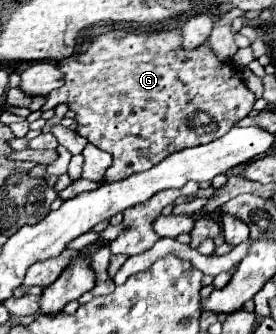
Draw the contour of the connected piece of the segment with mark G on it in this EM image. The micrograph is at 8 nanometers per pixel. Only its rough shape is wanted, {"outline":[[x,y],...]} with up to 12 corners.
{"outline":[[178,30],[104,32],[60,62],[102,182],[224,136],[256,96]]}

